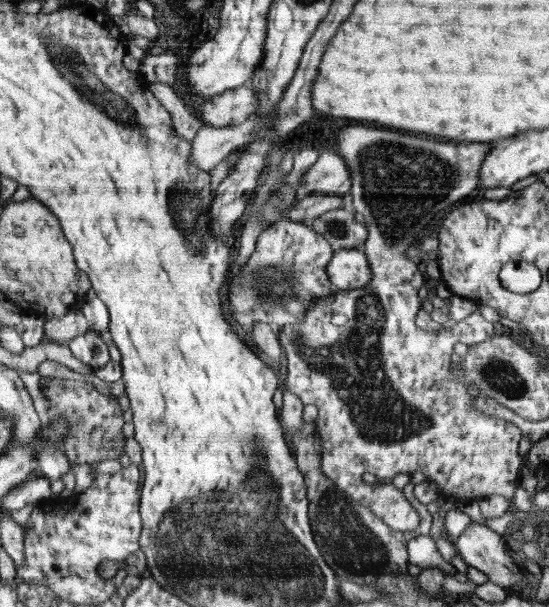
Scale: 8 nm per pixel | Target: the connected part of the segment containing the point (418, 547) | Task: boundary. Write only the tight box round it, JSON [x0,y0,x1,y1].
[407,536,457,575]

